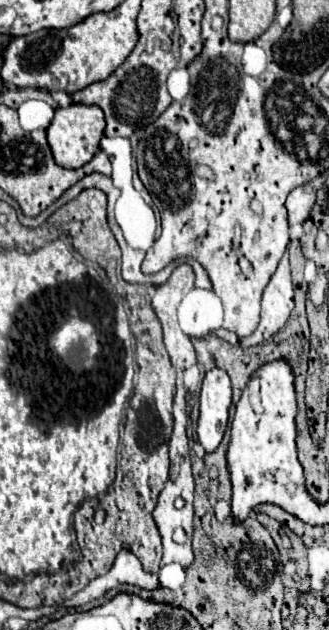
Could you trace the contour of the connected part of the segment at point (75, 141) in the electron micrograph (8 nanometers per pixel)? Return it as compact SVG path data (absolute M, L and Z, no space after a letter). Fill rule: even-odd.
M69 104L55 108L55 116L47 128L47 142L51 146L53 158L63 168L79 168L93 158L99 150L99 140L103 136L105 118L99 106L85 106L85 104Z

